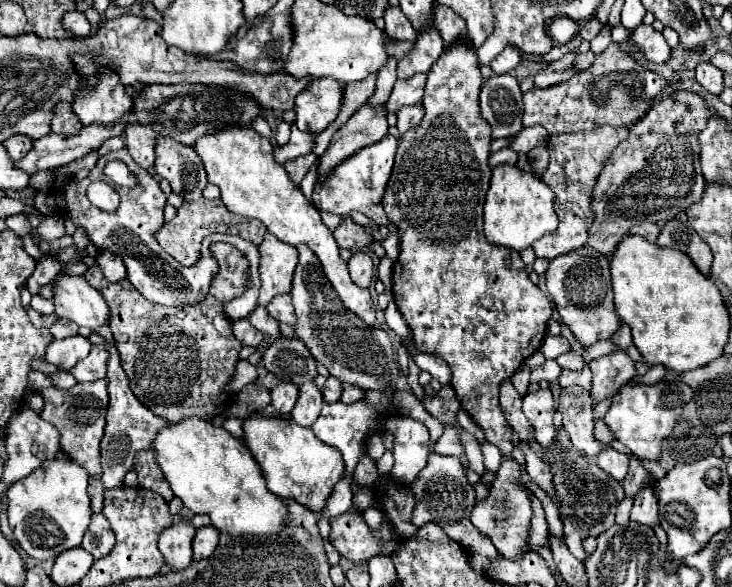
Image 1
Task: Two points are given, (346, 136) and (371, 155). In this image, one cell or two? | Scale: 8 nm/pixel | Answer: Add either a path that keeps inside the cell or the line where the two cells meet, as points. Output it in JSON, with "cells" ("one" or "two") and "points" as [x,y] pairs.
{"cells":"two","points":[[329,173],[343,159],[351,158],[352,154],[355,154],[358,150],[380,142],[384,136],[389,134]]}

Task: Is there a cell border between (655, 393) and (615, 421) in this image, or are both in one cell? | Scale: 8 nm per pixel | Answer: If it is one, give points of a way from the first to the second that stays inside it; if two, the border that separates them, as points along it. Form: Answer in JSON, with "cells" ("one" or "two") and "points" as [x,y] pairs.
{"cells":"one","points":[[646,413]]}

